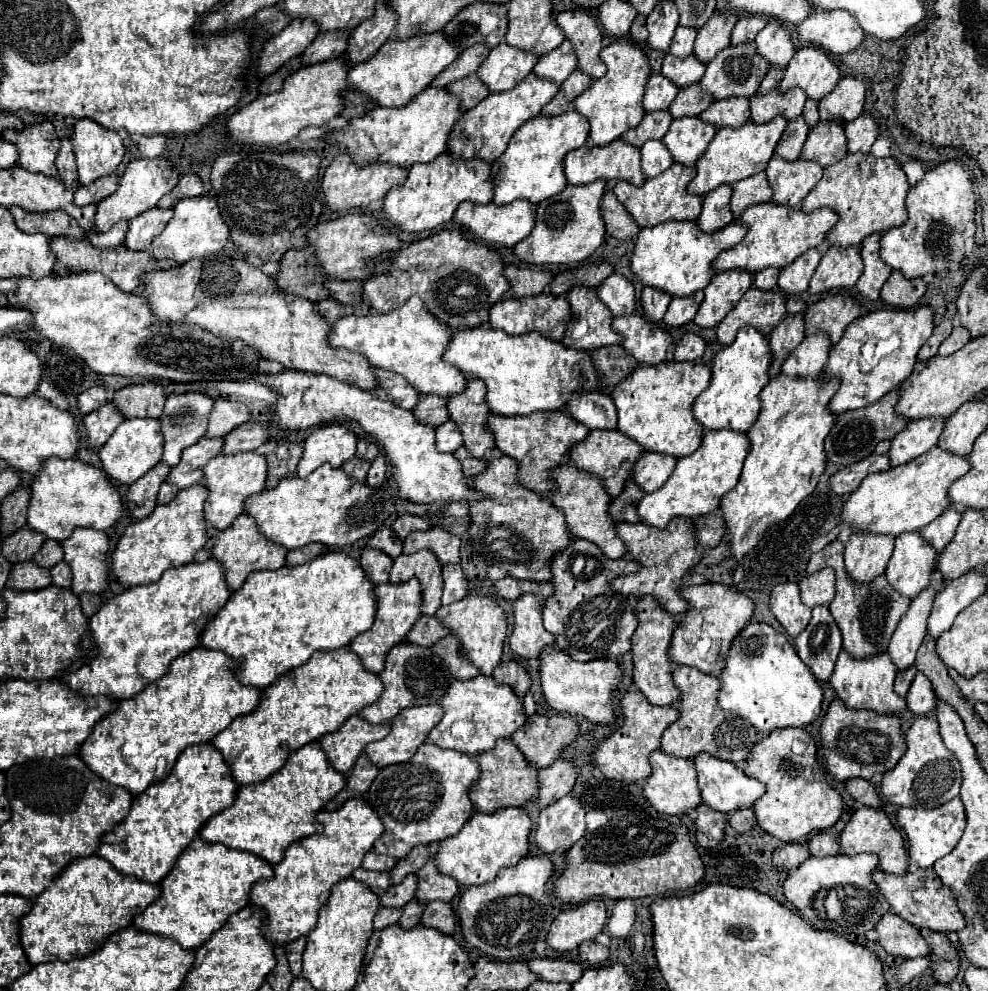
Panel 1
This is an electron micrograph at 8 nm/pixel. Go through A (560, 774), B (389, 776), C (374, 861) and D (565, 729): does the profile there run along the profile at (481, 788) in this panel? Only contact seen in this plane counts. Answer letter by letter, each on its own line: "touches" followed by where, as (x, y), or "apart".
A: touches (538, 784)
B: touches (475, 784)
C: apart
D: touches (523, 754)

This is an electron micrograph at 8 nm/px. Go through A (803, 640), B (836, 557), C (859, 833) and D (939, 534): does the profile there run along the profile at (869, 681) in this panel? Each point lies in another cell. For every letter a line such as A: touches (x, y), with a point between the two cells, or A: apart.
A: touches (834, 665)
B: touches (861, 658)
C: apart
D: apart

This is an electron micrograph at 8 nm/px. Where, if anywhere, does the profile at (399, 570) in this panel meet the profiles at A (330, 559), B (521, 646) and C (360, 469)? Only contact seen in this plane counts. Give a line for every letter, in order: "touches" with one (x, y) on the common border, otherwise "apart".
A: apart
B: apart
C: apart

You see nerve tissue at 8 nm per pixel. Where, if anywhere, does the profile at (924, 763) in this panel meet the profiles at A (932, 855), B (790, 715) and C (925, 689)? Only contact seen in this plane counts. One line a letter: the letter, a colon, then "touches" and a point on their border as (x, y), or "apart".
A: touches (928, 808)
B: apart
C: touches (925, 715)

